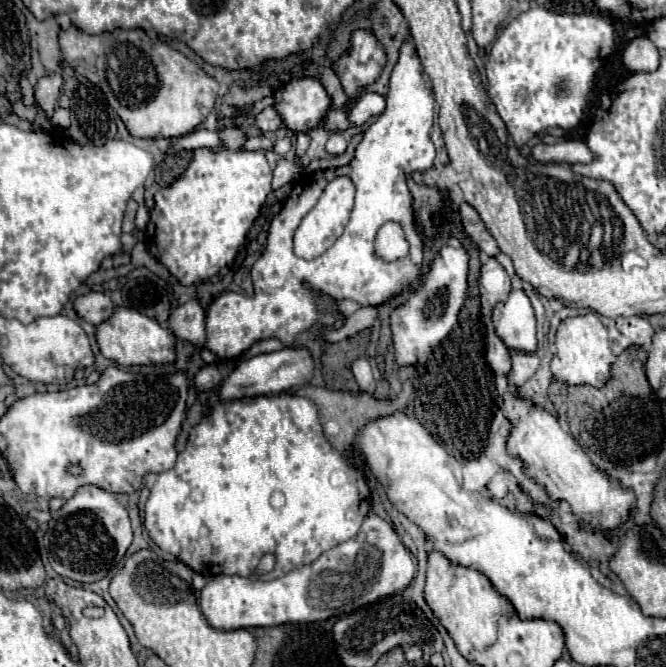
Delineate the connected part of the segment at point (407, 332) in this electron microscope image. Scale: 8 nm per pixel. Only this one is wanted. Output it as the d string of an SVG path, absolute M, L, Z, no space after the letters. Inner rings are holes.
M440 246L434 250L430 270L424 276L420 288L416 288L410 298L398 306L390 316L394 362L398 368L412 366L426 358L430 350L440 344L452 326L458 322L458 312L466 296L466 276L468 276L468 254L464 248Z

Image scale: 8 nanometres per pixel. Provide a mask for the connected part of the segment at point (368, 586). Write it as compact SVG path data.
M374 512L362 522L360 538L338 544L318 560L298 566L272 582L258 582L244 576L212 576L200 592L200 608L208 624L220 630L278 626L286 622L316 622L332 616L350 614L356 608L400 594L414 578L416 564L402 546L394 528Z

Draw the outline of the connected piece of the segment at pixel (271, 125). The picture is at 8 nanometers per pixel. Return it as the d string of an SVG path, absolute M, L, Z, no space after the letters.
M270 106L270 108L264 108L258 116L254 116L254 124L256 124L256 128L260 130L260 132L274 132L274 130L278 130L280 126L282 126L282 120L280 120L280 116L278 116L278 112Z

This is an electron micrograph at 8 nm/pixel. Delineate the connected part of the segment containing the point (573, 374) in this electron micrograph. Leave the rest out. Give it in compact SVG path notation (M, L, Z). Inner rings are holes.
M596 312L566 318L556 330L556 348L558 350L550 362L554 378L564 380L566 384L590 384L594 388L602 388L608 382L614 354L610 350L608 330Z

